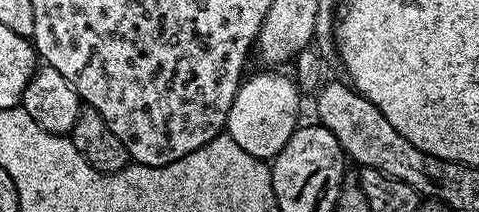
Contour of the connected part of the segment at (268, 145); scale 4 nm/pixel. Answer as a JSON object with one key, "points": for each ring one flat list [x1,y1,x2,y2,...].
{"points":[[264,72,245,77,240,84,240,91,234,96,234,104,228,113,226,133,238,144,238,148,246,148,250,156,271,160,275,158,290,140,290,136,298,129,296,117,300,114,301,87,291,77,280,72]]}

